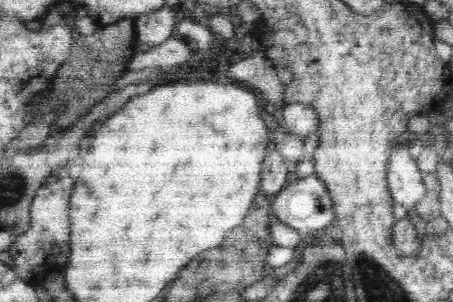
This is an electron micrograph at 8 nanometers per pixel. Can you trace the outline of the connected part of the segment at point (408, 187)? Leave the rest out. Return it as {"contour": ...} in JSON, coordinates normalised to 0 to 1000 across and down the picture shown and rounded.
{"contour":[[[887,470],[870,497],[854,553],[857,619],[861,623],[861,639],[872,675],[887,675],[901,695],[916,685],[940,636],[934,583],[936,576],[921,553],[921,536],[903,510],[901,474]]]}

